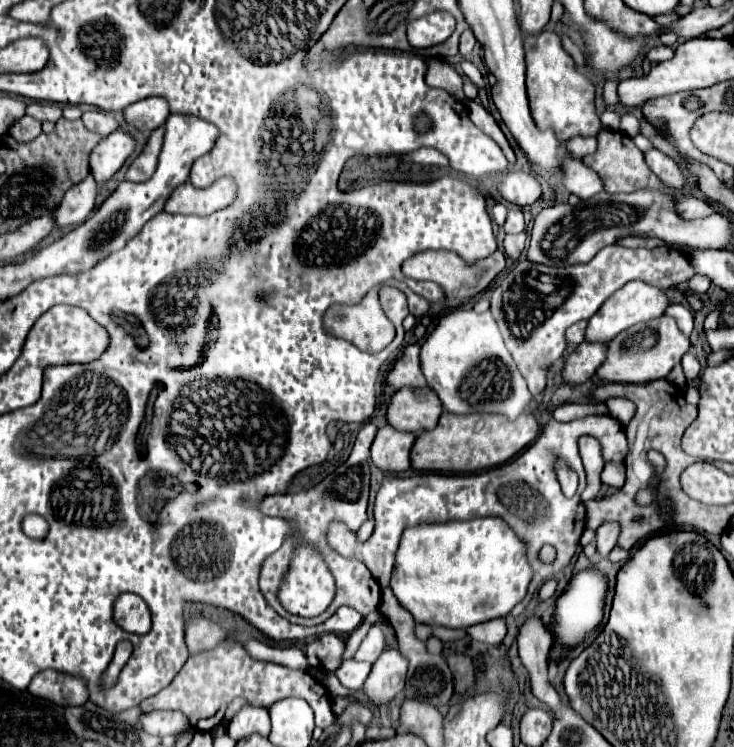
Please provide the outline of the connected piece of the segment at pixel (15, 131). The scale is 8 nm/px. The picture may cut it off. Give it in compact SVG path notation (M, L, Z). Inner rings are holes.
M24 115L22 119L18 119L12 127L10 127L10 135L16 139L16 141L22 141L22 143L28 143L32 139L36 139L38 135L42 133L42 127L40 127L40 121Z

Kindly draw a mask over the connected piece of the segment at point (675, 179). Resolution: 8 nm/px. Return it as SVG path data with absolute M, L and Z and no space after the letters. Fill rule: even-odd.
M652 149L644 157L646 157L646 163L652 169L652 173L656 173L662 183L672 185L674 189L684 189L686 187L686 183L688 183L686 177L680 173L678 165L668 155L664 155L658 149Z

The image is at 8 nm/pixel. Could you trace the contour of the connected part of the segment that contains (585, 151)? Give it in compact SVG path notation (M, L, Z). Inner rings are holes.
M574 137L566 145L566 149L570 153L574 153L576 159L582 159L582 157L586 157L586 155L590 155L590 153L596 151L596 137L586 137L586 139L584 137Z

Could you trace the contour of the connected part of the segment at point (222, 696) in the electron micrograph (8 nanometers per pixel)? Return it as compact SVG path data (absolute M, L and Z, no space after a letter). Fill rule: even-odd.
M234 639L220 643L212 651L204 651L196 657L190 657L166 689L162 689L158 695L152 695L148 701L142 701L140 707L146 713L156 709L178 709L184 715L188 715L190 725L194 729L212 731L224 719L224 711L234 697L246 697L250 705L264 709L270 709L270 705L274 705L280 699L300 697L310 703L318 727L326 729L328 725L332 725L332 721L336 721L330 707L328 691L322 683L316 681L314 675L276 663L258 663L250 659L248 653Z

